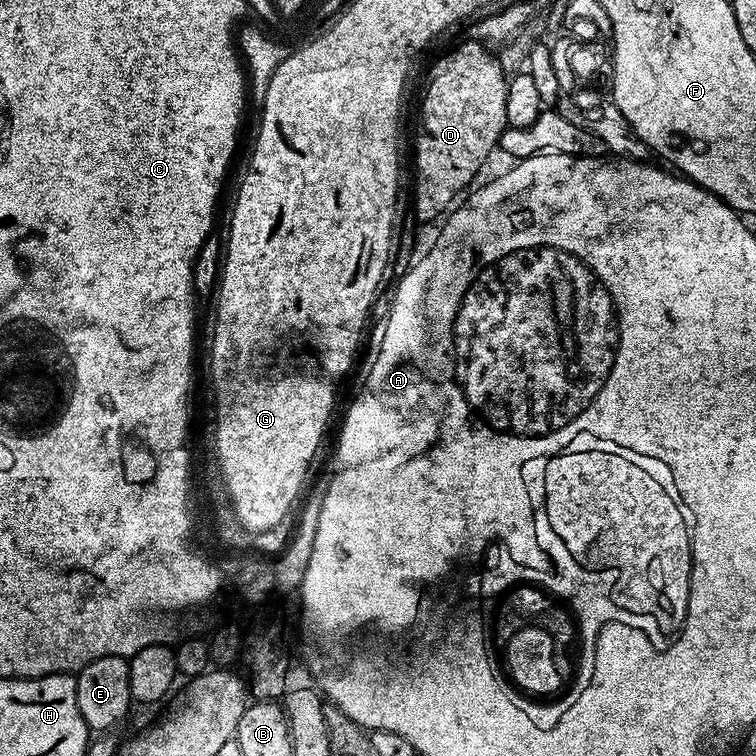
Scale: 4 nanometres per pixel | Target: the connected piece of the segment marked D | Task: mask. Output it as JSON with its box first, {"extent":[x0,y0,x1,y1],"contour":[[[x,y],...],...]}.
{"extent":[419,39,509,226],"contour":[[[465,39],[463,43],[453,52],[446,53],[433,66],[432,77],[428,80],[428,89],[424,92],[424,109],[420,112],[421,121],[419,121],[426,130],[424,144],[420,144],[419,223],[424,226],[431,220],[439,221],[449,211],[448,203],[479,174],[480,167],[487,162],[492,148],[494,152],[499,145],[500,135],[508,128],[506,90],[509,77],[504,76],[503,66],[492,57],[495,55],[483,44],[470,39]]]}

